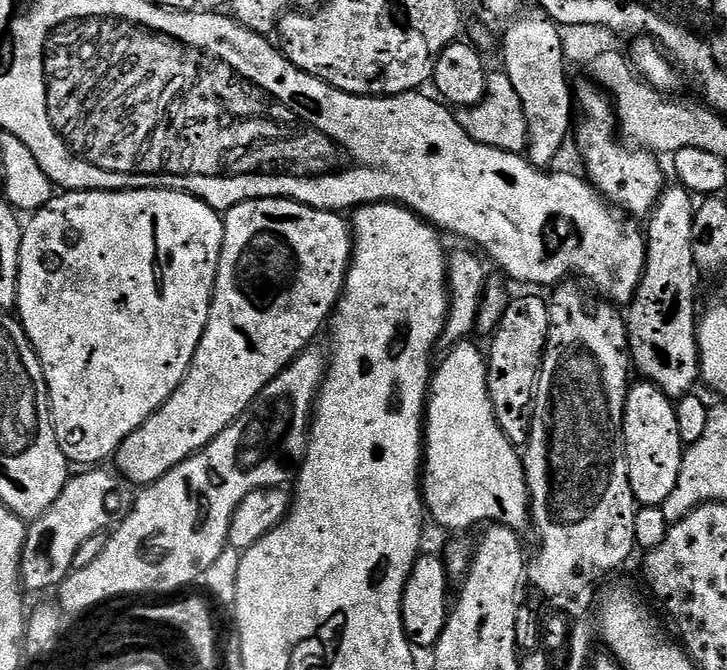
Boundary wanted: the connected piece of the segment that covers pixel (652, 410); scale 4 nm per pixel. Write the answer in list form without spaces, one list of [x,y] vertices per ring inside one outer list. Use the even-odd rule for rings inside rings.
[[[647,382],[633,383],[628,390],[628,401],[624,403],[624,449],[628,459],[630,486],[636,496],[637,505],[663,506],[666,498],[674,494],[678,486],[678,474],[682,470],[685,444],[678,434],[676,405],[661,388]]]

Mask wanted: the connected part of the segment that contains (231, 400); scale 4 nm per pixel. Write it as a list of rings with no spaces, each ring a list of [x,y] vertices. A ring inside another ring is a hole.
[[[280,198],[247,200],[223,213],[224,245],[218,262],[216,285],[212,291],[212,305],[206,322],[206,330],[198,342],[198,350],[190,362],[188,373],[182,378],[178,390],[174,390],[174,394],[170,394],[168,401],[157,412],[150,414],[150,418],[146,418],[146,422],[142,422],[142,426],[138,426],[138,430],[134,430],[134,434],[130,434],[130,438],[126,438],[116,451],[115,471],[123,476],[129,484],[147,486],[158,482],[158,478],[170,474],[170,470],[174,470],[174,466],[186,462],[194,454],[203,450],[207,444],[214,442],[214,438],[218,438],[218,434],[222,434],[222,430],[226,430],[235,420],[240,419],[240,415],[256,401],[260,391],[315,341],[312,339],[319,334],[323,324],[325,327],[329,323],[332,313],[336,310],[337,302],[344,295],[344,280],[348,276],[348,265],[352,263],[352,230],[349,221],[345,217],[343,220],[342,217],[340,212],[327,212],[321,208],[311,208],[300,204],[296,200],[282,200]]]

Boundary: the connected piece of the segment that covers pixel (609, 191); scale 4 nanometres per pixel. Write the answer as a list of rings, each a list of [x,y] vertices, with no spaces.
[[[595,83],[592,84],[584,84],[580,89],[577,87],[574,92],[574,104],[578,109],[574,144],[576,140],[580,147],[586,179],[597,192],[619,205],[625,213],[636,218],[647,217],[656,207],[660,194],[666,187],[664,172],[656,161],[659,159],[647,150],[625,143],[618,131],[618,117],[613,101]]]

